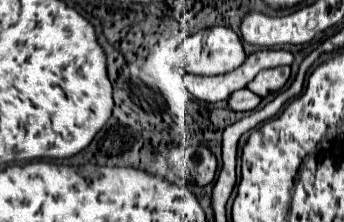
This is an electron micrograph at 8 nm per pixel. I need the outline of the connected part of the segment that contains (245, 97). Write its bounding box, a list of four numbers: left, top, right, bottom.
[228,88,262,112]

